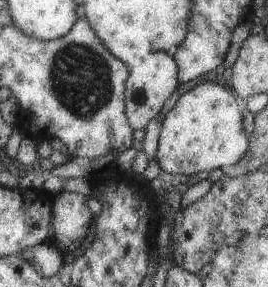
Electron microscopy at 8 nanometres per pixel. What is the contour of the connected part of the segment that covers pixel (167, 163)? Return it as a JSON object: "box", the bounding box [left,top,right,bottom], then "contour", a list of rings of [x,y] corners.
{"box":[154,81,246,174],"contour":[[[202,81],[190,85],[182,90],[172,109],[168,111],[161,122],[157,139],[157,148],[154,160],[161,170],[170,174],[192,174],[214,168],[222,168],[238,162],[246,154],[246,134],[242,130],[242,112],[236,104],[234,94],[228,86],[220,86],[215,81]]]}

